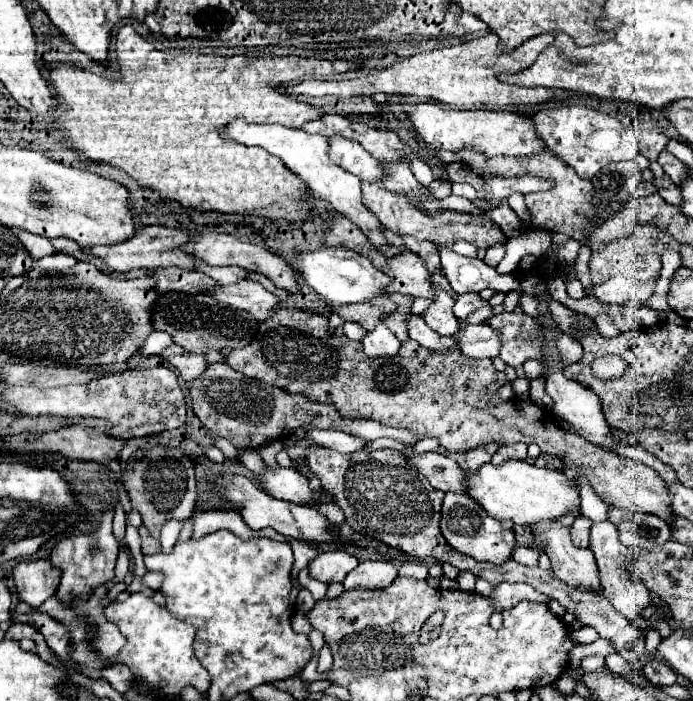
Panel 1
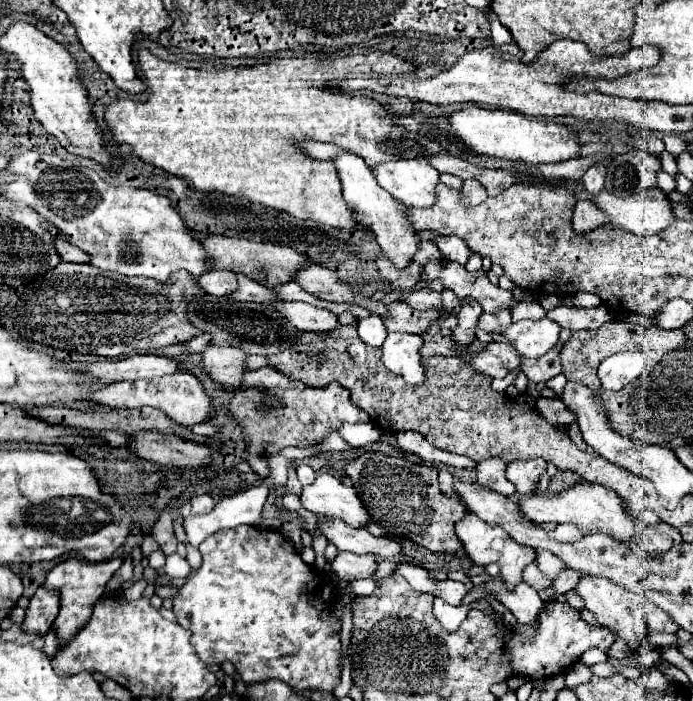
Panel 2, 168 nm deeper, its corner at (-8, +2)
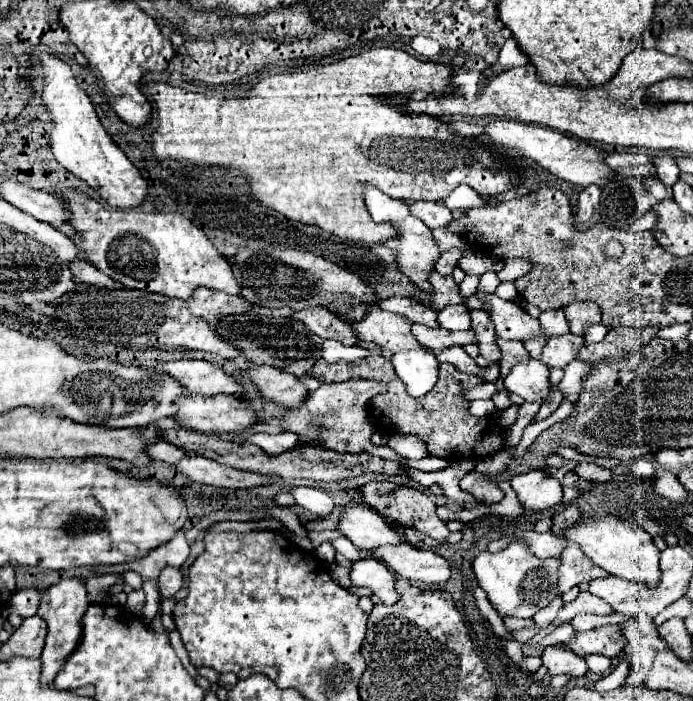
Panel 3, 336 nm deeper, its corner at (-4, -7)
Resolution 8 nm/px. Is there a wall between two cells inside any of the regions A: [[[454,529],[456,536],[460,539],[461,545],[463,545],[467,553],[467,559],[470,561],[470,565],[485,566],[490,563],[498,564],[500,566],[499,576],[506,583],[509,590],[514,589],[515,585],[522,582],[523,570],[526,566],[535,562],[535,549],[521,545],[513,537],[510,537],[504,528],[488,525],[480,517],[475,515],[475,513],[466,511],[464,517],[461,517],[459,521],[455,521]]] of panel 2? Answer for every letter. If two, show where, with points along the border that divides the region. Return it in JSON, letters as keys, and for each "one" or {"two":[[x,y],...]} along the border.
{"A":"one"}

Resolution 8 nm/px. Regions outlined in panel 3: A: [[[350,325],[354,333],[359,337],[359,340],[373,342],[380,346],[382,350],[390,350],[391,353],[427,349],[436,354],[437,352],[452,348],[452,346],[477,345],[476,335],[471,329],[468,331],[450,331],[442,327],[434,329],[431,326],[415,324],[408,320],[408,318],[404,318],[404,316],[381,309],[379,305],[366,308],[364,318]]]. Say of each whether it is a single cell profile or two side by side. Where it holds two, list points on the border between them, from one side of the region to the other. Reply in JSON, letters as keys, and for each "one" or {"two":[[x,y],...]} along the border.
{"A":{"two":[[414,323],[410,329],[411,333],[423,348]]}}

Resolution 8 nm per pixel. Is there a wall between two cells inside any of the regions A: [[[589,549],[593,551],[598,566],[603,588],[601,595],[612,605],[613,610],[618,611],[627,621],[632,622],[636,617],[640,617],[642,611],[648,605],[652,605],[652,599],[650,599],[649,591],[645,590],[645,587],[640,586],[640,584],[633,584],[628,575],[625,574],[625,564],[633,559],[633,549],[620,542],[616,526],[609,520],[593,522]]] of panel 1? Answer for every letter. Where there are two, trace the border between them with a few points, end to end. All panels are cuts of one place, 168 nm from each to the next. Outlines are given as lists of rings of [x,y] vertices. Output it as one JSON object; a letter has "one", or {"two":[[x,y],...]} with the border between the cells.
{"A":"one"}

